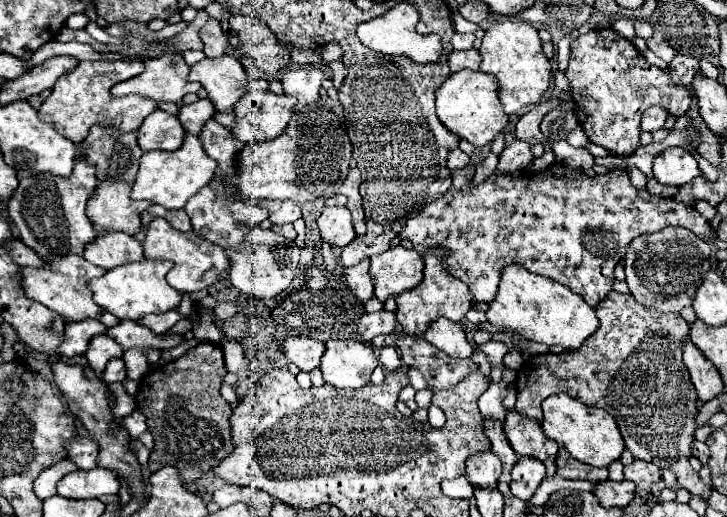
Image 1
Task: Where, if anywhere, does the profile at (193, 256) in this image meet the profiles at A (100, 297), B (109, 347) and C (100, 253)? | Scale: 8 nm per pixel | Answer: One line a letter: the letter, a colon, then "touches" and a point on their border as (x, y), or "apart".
A: touches (167, 273)
B: apart
C: touches (143, 250)

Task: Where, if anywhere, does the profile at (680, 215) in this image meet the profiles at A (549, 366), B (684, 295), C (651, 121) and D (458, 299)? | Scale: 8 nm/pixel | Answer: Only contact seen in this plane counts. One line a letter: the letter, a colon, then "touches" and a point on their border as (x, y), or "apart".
A: touches (604, 298)
B: touches (663, 229)
C: apart
D: touches (451, 273)

